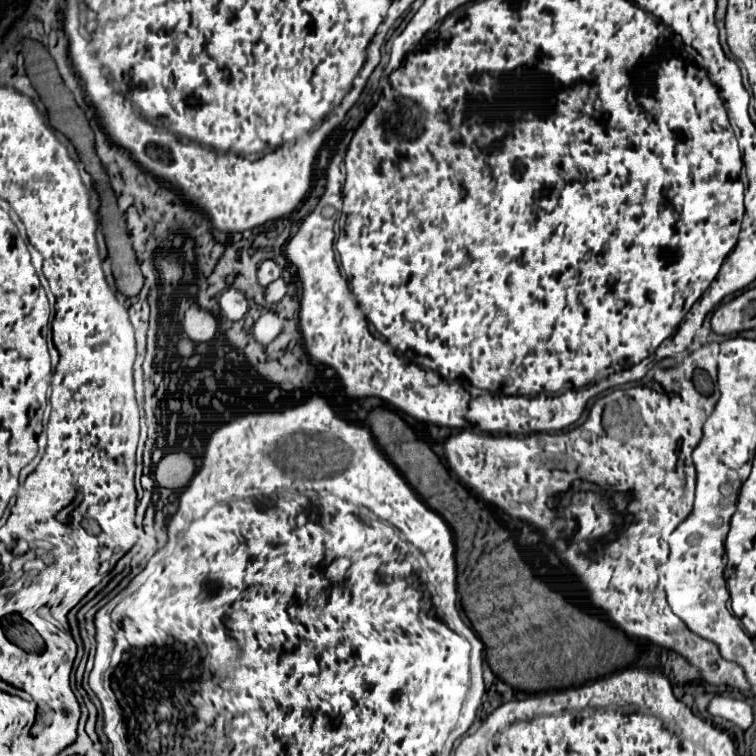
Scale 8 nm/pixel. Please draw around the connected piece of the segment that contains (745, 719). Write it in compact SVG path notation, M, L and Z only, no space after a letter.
M715 696L709 704L709 712L713 716L721 716L739 728L747 730L753 724L753 710L745 700L737 700L731 696Z

